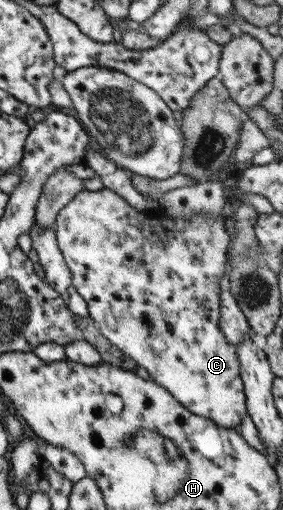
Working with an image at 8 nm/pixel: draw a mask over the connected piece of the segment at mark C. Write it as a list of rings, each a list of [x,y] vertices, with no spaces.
[[[109,188],[99,191],[83,190],[77,193],[69,203],[59,211],[54,223],[54,231],[59,249],[72,273],[72,285],[87,302],[89,317],[93,319],[97,328],[113,345],[117,347],[131,359],[135,360],[138,367],[145,367],[150,373],[150,379],[157,385],[167,389],[181,405],[184,405],[195,415],[206,417],[215,424],[227,429],[236,429],[243,418],[248,415],[246,410],[246,395],[244,383],[240,375],[239,355],[237,348],[227,341],[225,334],[219,325],[221,309],[221,289],[219,285],[221,277],[229,272],[228,251],[230,250],[230,237],[227,235],[225,224],[226,215],[221,217],[179,217],[179,215],[169,215],[167,211],[152,212],[144,214],[132,207],[127,200],[113,192]]]

